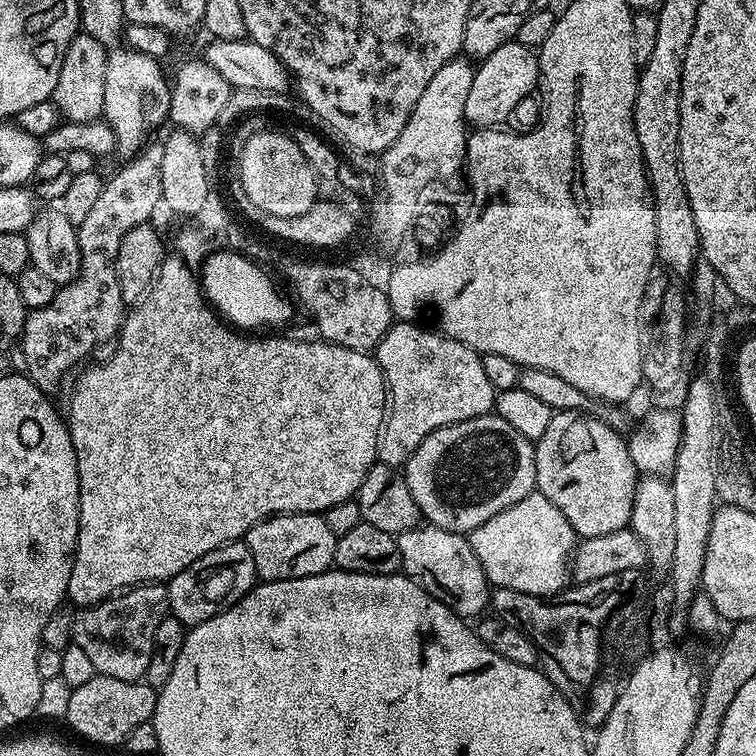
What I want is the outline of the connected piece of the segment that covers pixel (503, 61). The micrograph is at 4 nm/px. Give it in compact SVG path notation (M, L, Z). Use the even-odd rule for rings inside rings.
M515 42L498 46L498 50L494 50L494 54L490 54L485 60L479 61L478 67L474 71L474 82L470 82L470 94L466 94L465 121L476 130L503 125L503 120L531 94L532 87L535 84L537 87L539 80L540 62L533 49Z

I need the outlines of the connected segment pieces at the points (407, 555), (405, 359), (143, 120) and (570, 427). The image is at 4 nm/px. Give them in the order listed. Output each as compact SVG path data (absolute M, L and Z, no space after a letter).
M425 523L400 533L396 537L398 542L398 554L402 554L402 572L409 576L415 584L421 584L434 598L438 598L443 604L465 618L479 617L483 608L487 609L490 604L490 585L474 550L470 546L467 535L451 532L445 528L438 528L435 524Z
M393 323L388 332L380 339L380 345L374 349L374 359L384 372L384 382L388 390L388 402L384 426L380 429L376 459L379 463L399 469L407 464L414 450L422 446L422 442L434 430L457 424L463 420L473 420L476 416L487 416L493 411L496 403L496 392L490 386L490 378L486 378L486 370L482 370L481 353L475 352L449 336L441 336L435 330L418 324Z
M127 46L112 48L106 62L106 102L103 119L116 135L116 152L121 157L135 156L149 143L152 131L168 120L172 89L169 77L160 69L161 61Z
M553 412L546 434L535 441L536 450L536 487L558 510L562 510L566 522L576 531L577 537L601 536L614 534L629 527L634 510L634 494L638 473L630 458L628 441L620 437L606 420L595 420L588 412Z

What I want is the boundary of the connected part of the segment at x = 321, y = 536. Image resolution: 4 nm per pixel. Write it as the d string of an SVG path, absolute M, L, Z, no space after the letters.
M289 512L258 521L248 531L246 543L254 558L257 577L261 581L289 580L329 571L334 564L336 537L323 515L314 512Z

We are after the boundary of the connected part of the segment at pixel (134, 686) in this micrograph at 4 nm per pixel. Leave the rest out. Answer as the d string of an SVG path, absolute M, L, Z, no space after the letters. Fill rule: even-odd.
M97 674L90 682L72 689L70 710L66 717L69 724L80 736L92 744L123 745L124 740L142 722L152 719L156 709L157 689L140 680L123 680Z

